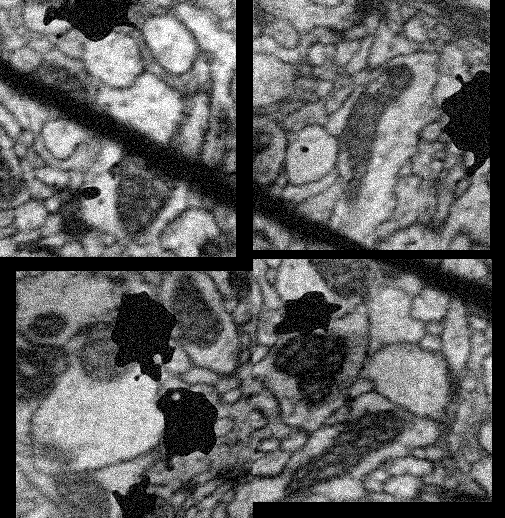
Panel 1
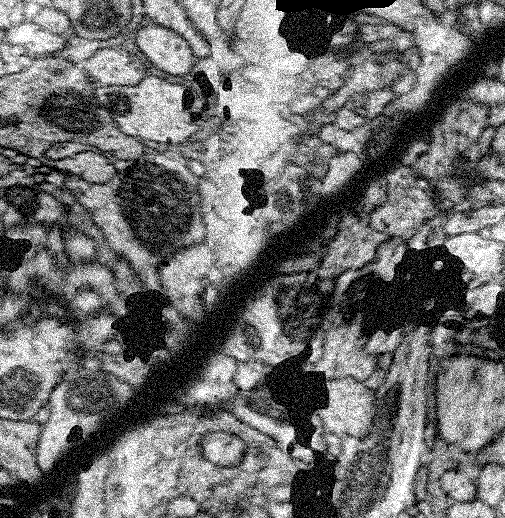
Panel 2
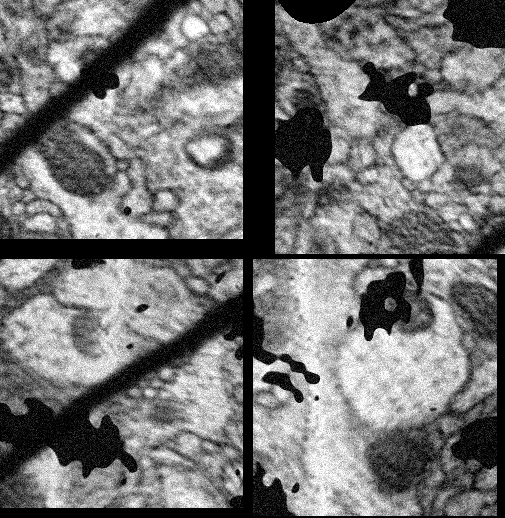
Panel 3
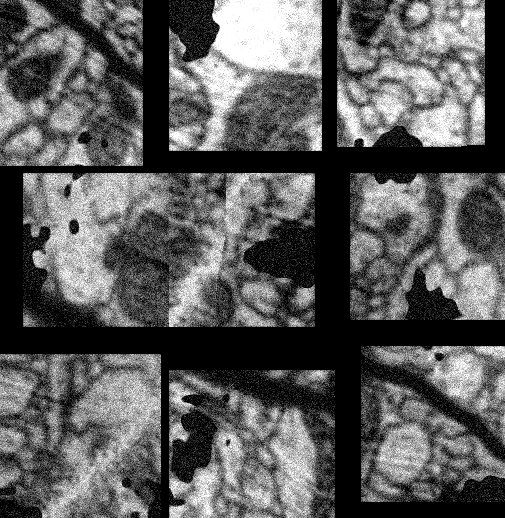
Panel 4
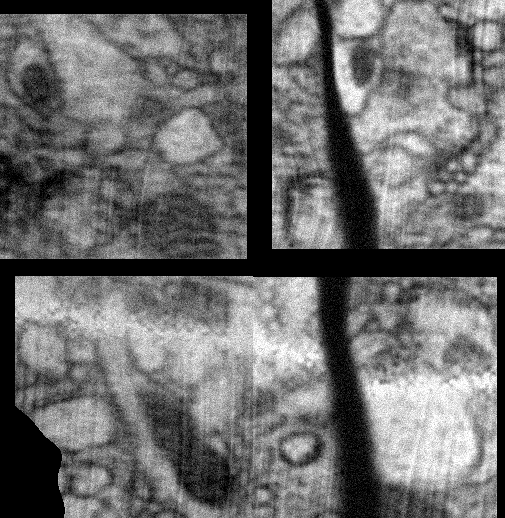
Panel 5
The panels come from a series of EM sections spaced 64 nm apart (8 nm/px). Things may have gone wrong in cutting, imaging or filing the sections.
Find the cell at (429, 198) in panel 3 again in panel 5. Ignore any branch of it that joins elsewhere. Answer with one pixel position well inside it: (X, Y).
(216, 184)

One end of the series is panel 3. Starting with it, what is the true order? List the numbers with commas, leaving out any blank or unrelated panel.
3, 5, 2, 4, 1

